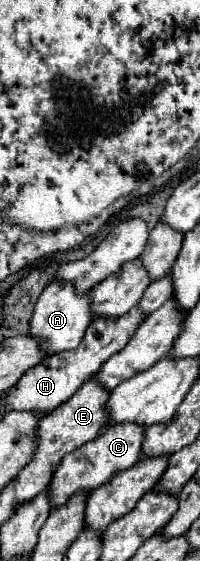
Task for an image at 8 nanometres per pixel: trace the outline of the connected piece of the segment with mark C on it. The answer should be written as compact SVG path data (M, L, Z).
M120 422L120 426L108 426L106 430L102 430L102 434L80 446L78 450L74 450L72 454L68 454L64 458L64 462L58 466L56 474L52 476L50 482L50 502L54 508L62 506L64 502L68 502L68 498L80 490L92 492L98 486L104 486L114 474L118 474L120 470L126 470L130 466L134 466L140 460L142 454L142 442L144 442L144 426L136 426L134 422Z

